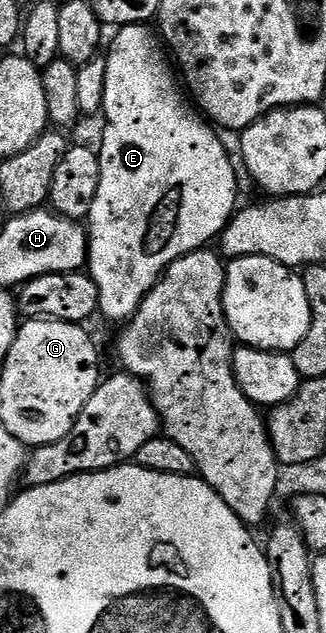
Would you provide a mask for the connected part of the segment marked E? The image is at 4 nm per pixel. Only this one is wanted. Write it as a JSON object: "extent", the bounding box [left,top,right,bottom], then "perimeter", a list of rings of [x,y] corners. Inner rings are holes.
{"extent":[85,23,240,323],"perimeter":[[[147,23],[142,25],[125,25],[116,33],[119,34],[112,41],[110,38],[109,48],[105,53],[107,63],[105,67],[105,99],[103,100],[101,117],[102,120],[107,120],[107,126],[103,129],[103,142],[97,145],[99,162],[101,163],[101,183],[97,183],[97,199],[93,199],[91,214],[85,219],[85,228],[88,232],[86,268],[91,274],[93,283],[97,283],[99,313],[102,316],[107,316],[111,321],[127,323],[138,313],[141,303],[147,298],[151,288],[159,282],[159,278],[163,276],[164,271],[178,257],[184,257],[194,253],[197,249],[210,246],[212,244],[211,240],[214,237],[216,240],[222,234],[224,227],[227,226],[227,222],[235,216],[240,202],[238,203],[239,181],[235,178],[235,165],[231,162],[231,157],[227,154],[227,149],[223,146],[222,139],[218,137],[220,134],[190,104],[187,106],[183,102],[184,90],[181,88],[180,78],[177,76],[176,70],[169,60],[168,50],[165,48],[160,34]]]}

